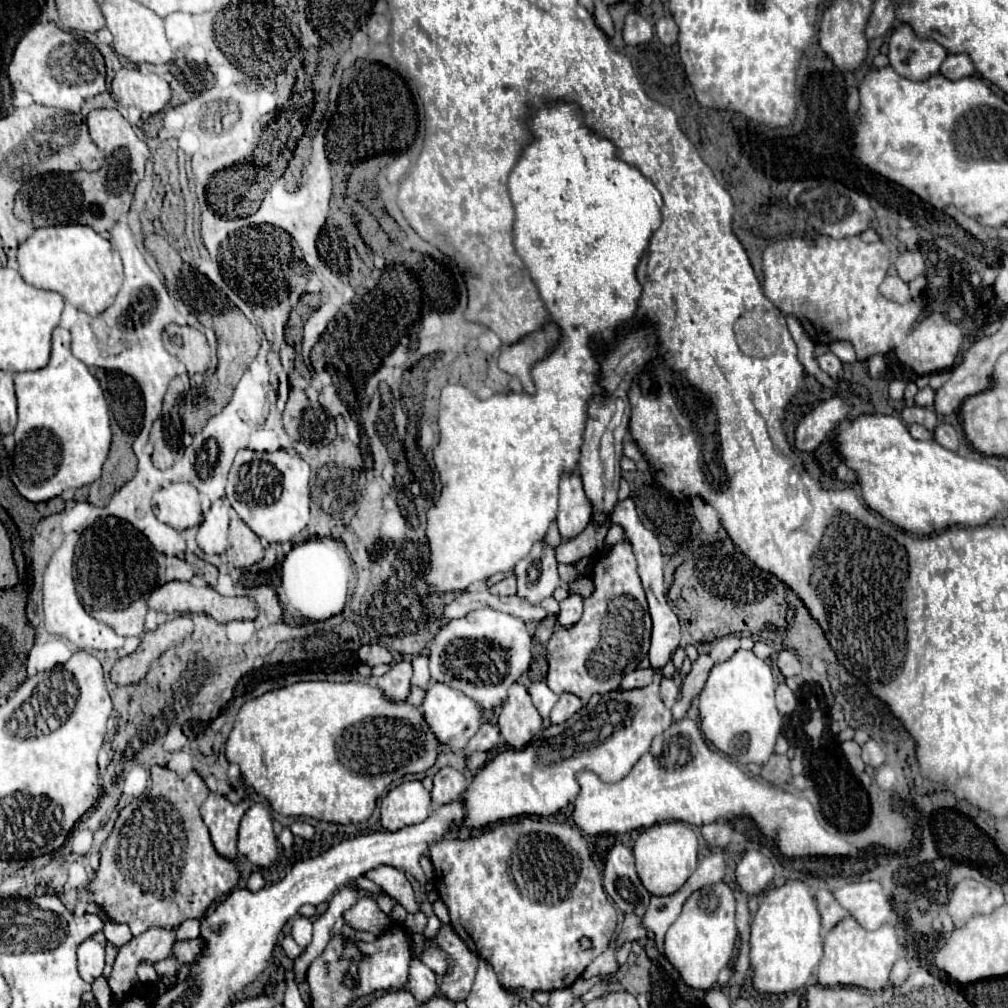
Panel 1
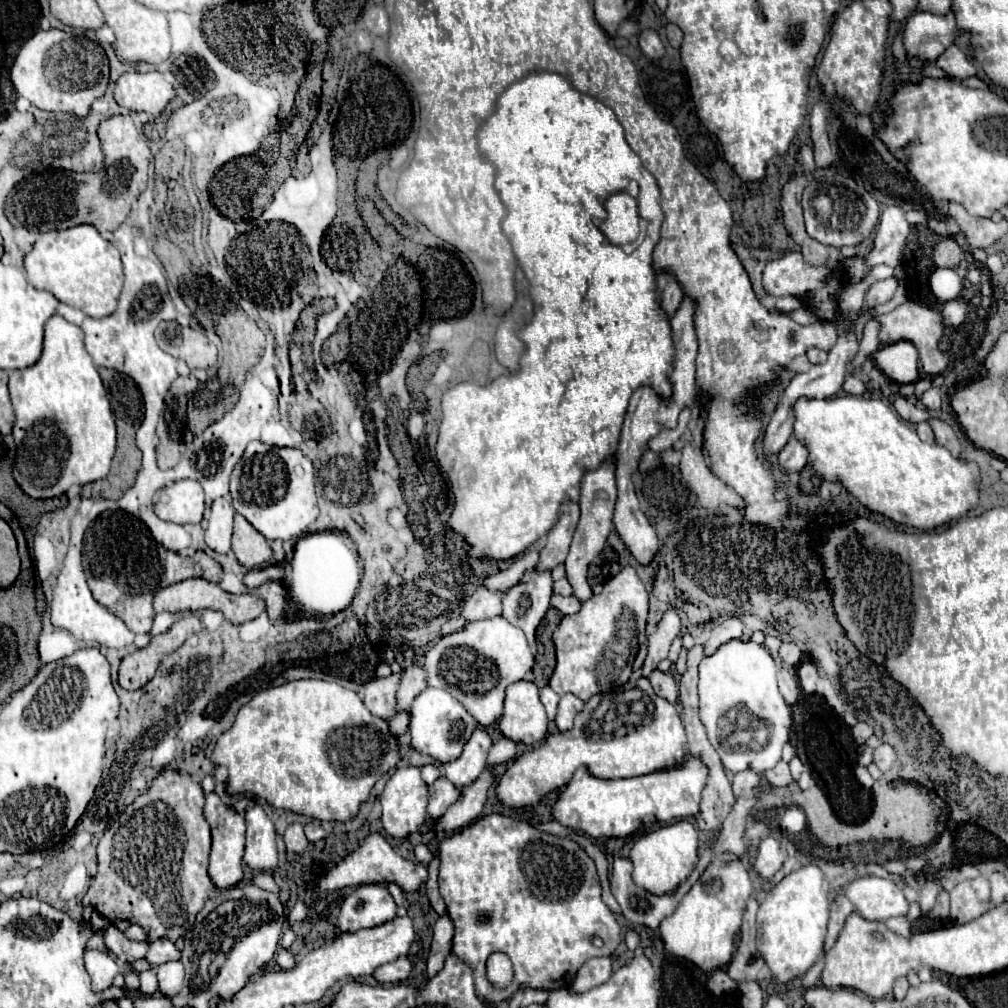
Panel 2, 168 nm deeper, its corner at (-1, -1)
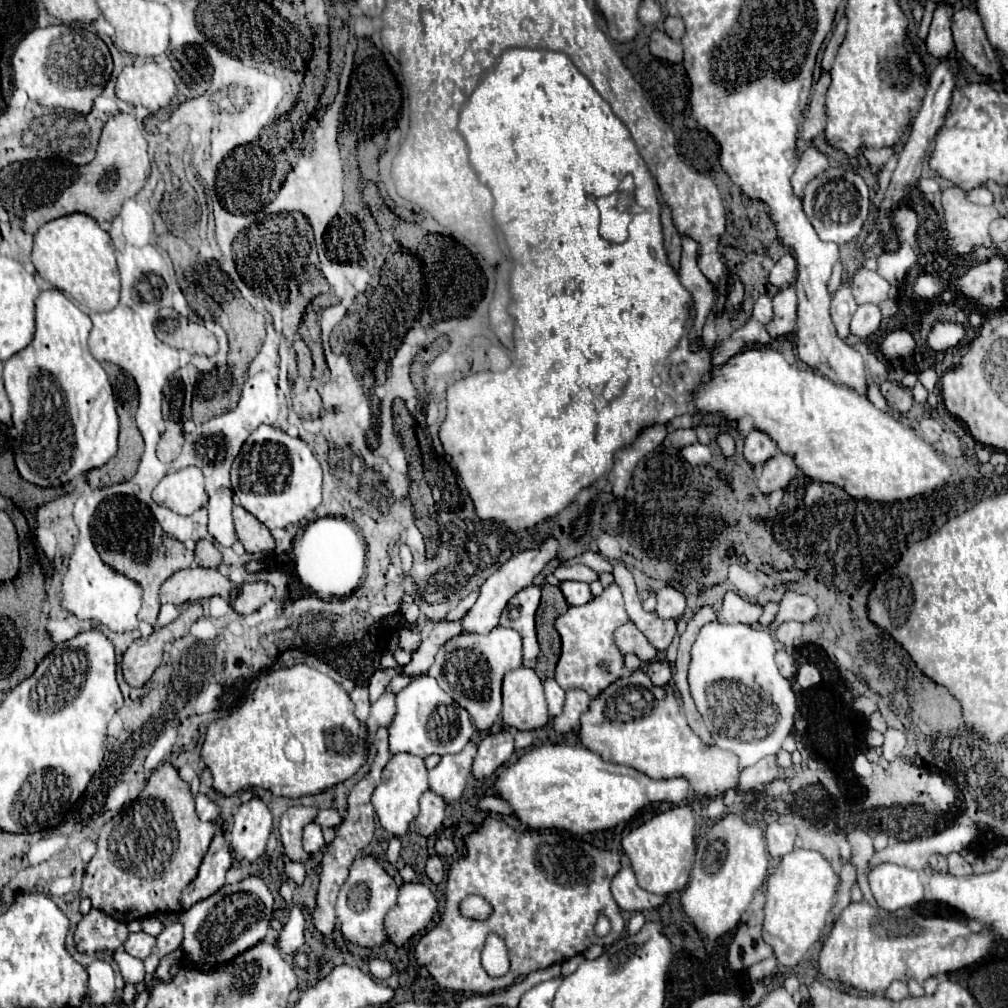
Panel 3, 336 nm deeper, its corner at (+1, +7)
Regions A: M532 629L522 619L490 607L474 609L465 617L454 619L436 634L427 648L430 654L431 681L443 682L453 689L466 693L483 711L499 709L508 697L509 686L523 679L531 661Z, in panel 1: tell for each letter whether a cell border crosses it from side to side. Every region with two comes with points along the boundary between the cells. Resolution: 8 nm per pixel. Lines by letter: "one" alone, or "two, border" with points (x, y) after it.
A: one

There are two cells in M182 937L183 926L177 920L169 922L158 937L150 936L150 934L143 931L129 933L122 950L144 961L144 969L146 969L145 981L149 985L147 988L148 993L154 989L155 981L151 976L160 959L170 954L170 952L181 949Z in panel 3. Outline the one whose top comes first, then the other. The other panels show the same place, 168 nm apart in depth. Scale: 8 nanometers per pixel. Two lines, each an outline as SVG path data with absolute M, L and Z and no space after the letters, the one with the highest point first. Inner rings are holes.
M173 920L166 925L164 931L157 937L157 945L153 954L144 959L144 969L146 969L145 981L148 983L147 992L150 993L154 989L155 981L152 979L154 969L158 966L160 959L170 952L181 949L181 940L183 937L183 926L177 920Z
M146 932L129 933L129 937L123 945L122 950L131 956L143 960L153 954L154 948L157 945L157 937L150 936Z

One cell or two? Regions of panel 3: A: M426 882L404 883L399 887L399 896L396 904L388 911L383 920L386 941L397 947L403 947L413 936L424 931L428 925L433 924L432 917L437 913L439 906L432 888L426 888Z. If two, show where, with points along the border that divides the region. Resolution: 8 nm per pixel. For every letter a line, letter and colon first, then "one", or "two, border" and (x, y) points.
A: one

